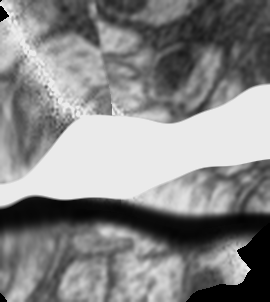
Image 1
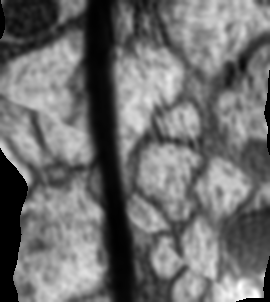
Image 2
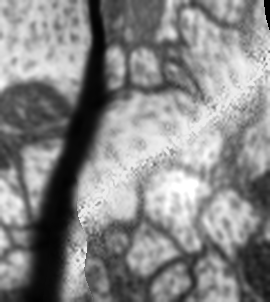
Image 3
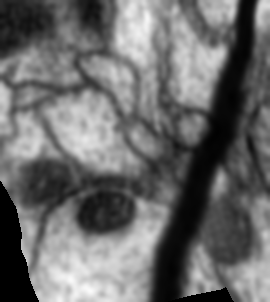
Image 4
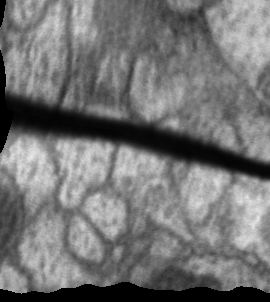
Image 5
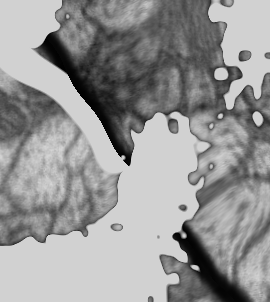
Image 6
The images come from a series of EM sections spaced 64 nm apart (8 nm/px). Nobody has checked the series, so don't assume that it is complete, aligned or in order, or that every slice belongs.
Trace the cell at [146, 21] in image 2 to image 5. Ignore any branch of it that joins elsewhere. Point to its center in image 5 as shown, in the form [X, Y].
[79, 87]

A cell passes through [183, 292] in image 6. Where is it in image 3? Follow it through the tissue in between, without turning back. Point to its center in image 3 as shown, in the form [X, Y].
[118, 239]

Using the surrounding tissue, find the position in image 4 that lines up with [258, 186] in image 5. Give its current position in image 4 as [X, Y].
[76, 53]

